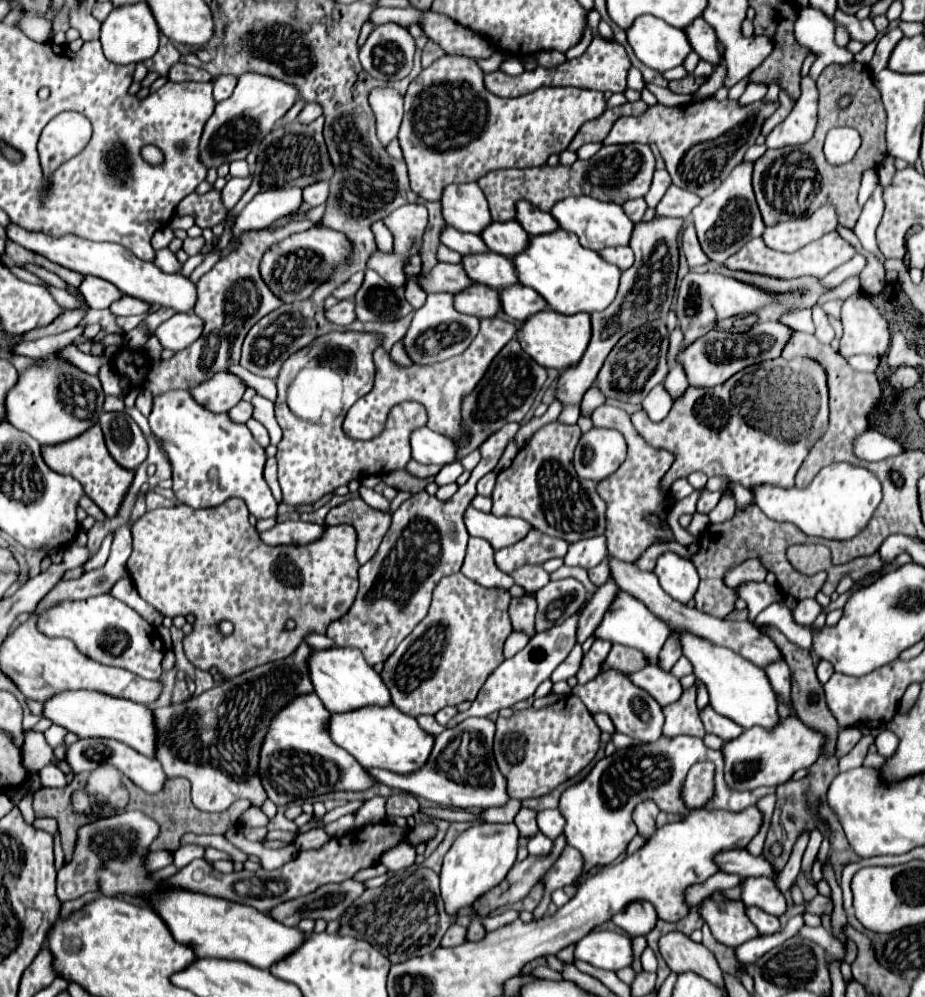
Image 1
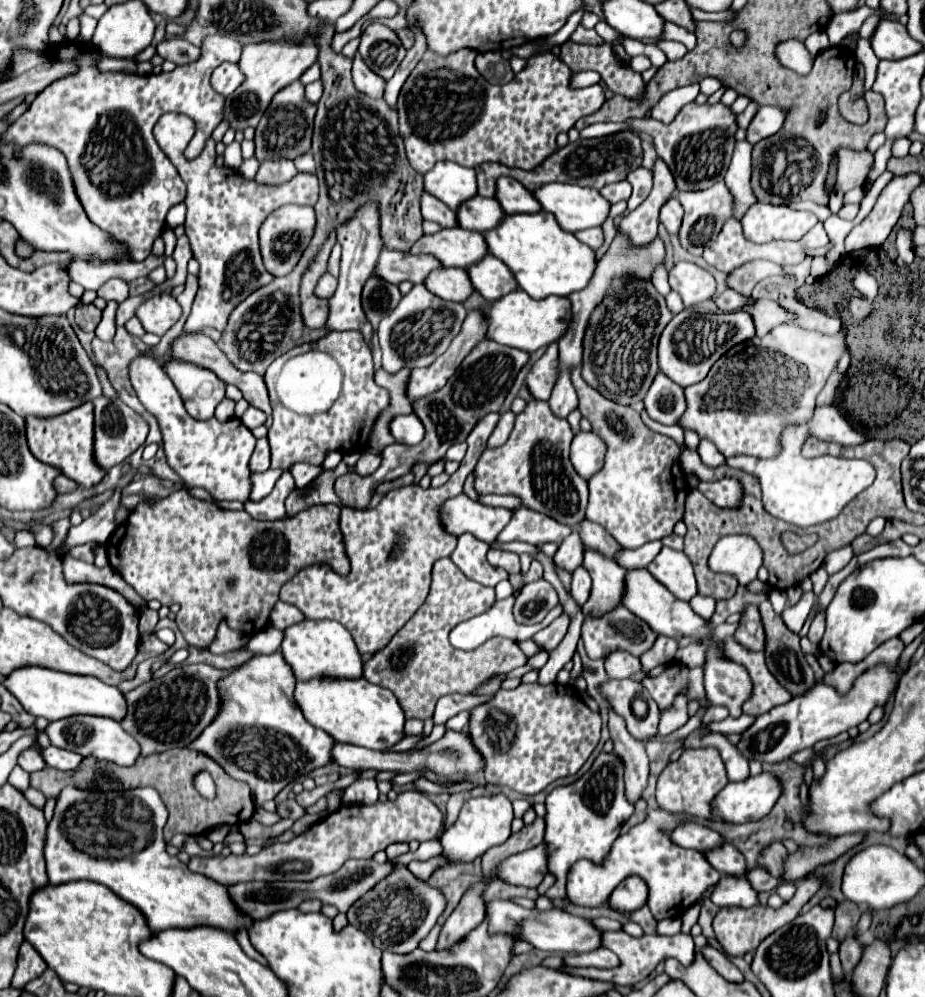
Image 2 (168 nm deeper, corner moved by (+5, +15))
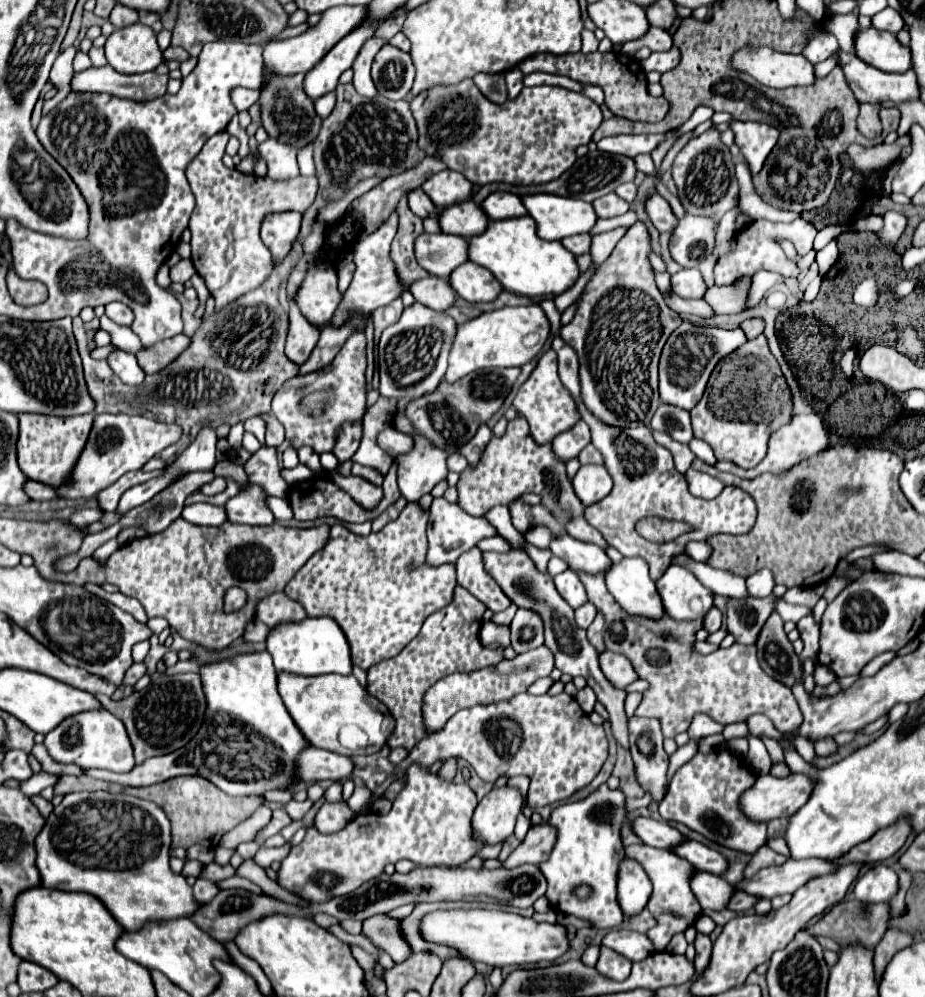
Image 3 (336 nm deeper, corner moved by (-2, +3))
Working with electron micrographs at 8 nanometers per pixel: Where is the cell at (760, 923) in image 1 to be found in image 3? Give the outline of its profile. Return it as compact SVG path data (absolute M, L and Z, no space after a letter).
M693 870L693 874L689 876L689 886L703 908L725 910L725 906L731 898L731 894L729 894L731 884L721 880L721 876L717 876L717 874Z

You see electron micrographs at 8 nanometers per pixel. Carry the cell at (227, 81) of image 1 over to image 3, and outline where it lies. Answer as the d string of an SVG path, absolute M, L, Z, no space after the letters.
M235 88L233 96L231 96L235 108L241 110L249 110L257 100L259 100L259 90L247 90L247 88Z

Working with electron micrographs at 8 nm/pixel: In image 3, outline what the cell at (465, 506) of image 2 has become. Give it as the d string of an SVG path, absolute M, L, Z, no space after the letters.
M435 498L429 510L429 526L427 526L427 540L429 540L429 552L427 552L427 564L429 566L441 566L441 564L455 564L455 560L473 548L479 540L495 536L495 528L485 518L473 518L469 516L459 504L449 504L445 498Z

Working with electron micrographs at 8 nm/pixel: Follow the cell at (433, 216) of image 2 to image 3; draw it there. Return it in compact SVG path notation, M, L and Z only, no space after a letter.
M421 188L407 192L407 200L409 200L409 208L417 216L421 216L421 218L427 218L427 216L437 218L439 216L439 212L435 210L435 204L429 200L429 196L425 196L425 192L421 192Z

